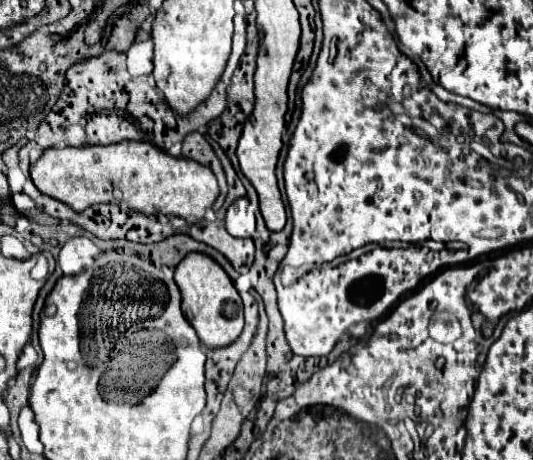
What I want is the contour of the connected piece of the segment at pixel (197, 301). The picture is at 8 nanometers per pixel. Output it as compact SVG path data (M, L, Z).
M192 252L192 256L184 256L184 260L176 266L174 280L182 292L182 312L208 348L228 346L240 336L244 328L242 300L232 280L228 280L228 274L220 268L220 264L216 264L216 260L202 252Z

